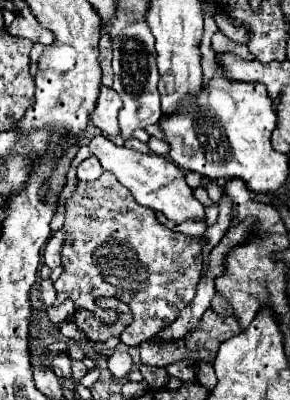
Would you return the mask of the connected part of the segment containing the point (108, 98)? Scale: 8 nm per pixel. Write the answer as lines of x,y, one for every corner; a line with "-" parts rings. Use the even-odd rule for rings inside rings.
100,86
100,98
96,104
96,110
90,114
90,120
96,128
100,128
104,132
104,136
118,136
120,128
118,128
118,112
122,108
122,100
120,96
106,86

